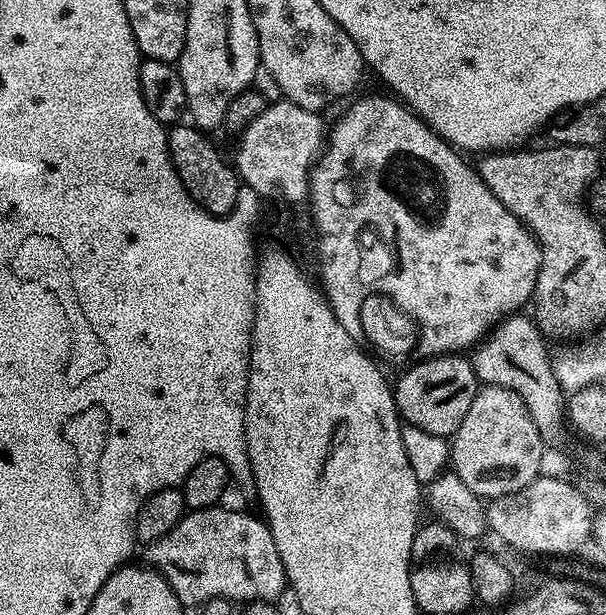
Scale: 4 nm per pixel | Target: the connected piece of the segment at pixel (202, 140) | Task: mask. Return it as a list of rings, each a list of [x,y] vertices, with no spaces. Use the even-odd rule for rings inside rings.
[[[176,124],[167,130],[167,147],[173,168],[181,176],[181,184],[202,210],[220,216],[230,214],[237,204],[241,179],[232,163],[219,155],[208,135],[194,124]]]

